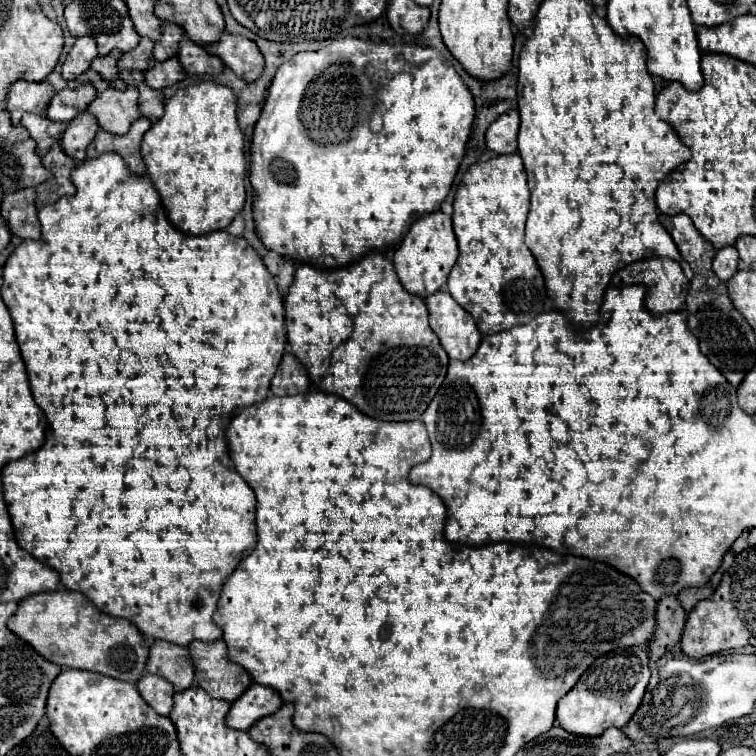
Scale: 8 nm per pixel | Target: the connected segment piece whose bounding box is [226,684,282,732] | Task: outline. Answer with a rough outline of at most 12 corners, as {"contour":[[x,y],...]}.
{"contour":[[252,684],[226,714],[226,726],[248,730],[282,706],[276,690]]}

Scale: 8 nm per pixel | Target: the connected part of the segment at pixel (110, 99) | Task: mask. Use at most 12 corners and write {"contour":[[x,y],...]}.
{"contour":[[108,88],[88,112],[102,130],[126,134],[140,118],[138,90]]}

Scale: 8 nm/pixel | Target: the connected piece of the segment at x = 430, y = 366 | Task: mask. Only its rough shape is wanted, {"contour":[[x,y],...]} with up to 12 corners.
{"contour":[[366,254],[300,264],[284,302],[318,390],[418,420],[448,354]]}

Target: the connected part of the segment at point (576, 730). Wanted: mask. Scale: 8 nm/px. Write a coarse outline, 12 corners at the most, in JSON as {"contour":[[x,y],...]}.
{"contour":[[602,654],[558,702],[576,736],[624,728],[642,702],[648,654]]}

